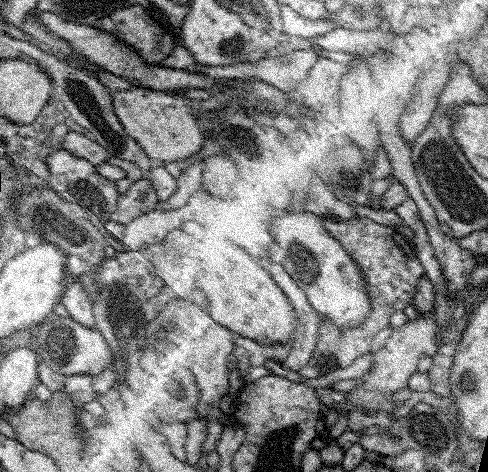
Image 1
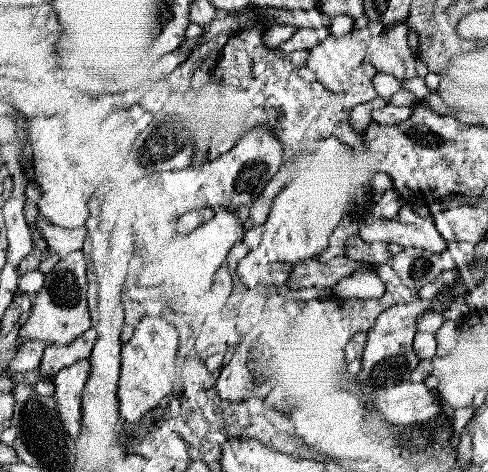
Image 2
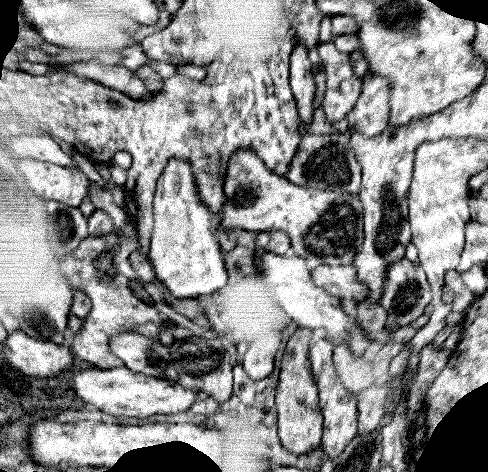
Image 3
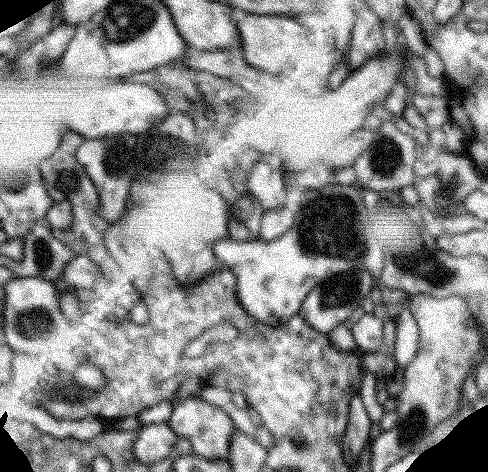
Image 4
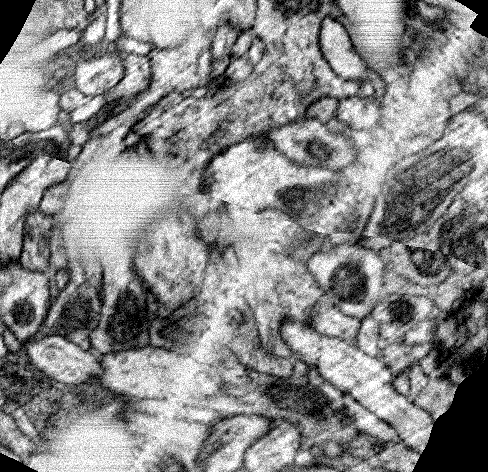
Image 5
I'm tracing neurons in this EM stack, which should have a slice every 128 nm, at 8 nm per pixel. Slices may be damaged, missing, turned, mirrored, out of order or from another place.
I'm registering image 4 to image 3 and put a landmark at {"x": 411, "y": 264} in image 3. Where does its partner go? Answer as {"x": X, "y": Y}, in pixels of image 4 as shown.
{"x": 399, "y": 171}

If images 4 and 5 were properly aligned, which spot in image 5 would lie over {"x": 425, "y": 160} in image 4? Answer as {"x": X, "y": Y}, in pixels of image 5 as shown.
{"x": 401, "y": 295}

